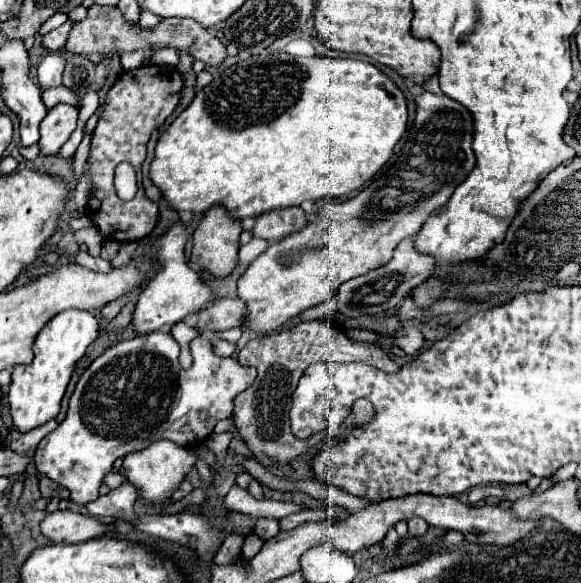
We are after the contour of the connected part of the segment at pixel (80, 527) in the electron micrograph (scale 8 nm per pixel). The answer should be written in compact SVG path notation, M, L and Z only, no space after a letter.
M72 510L52 512L40 524L42 534L48 536L54 544L80 544L100 534L110 532L108 524L102 524L98 518L78 514Z

